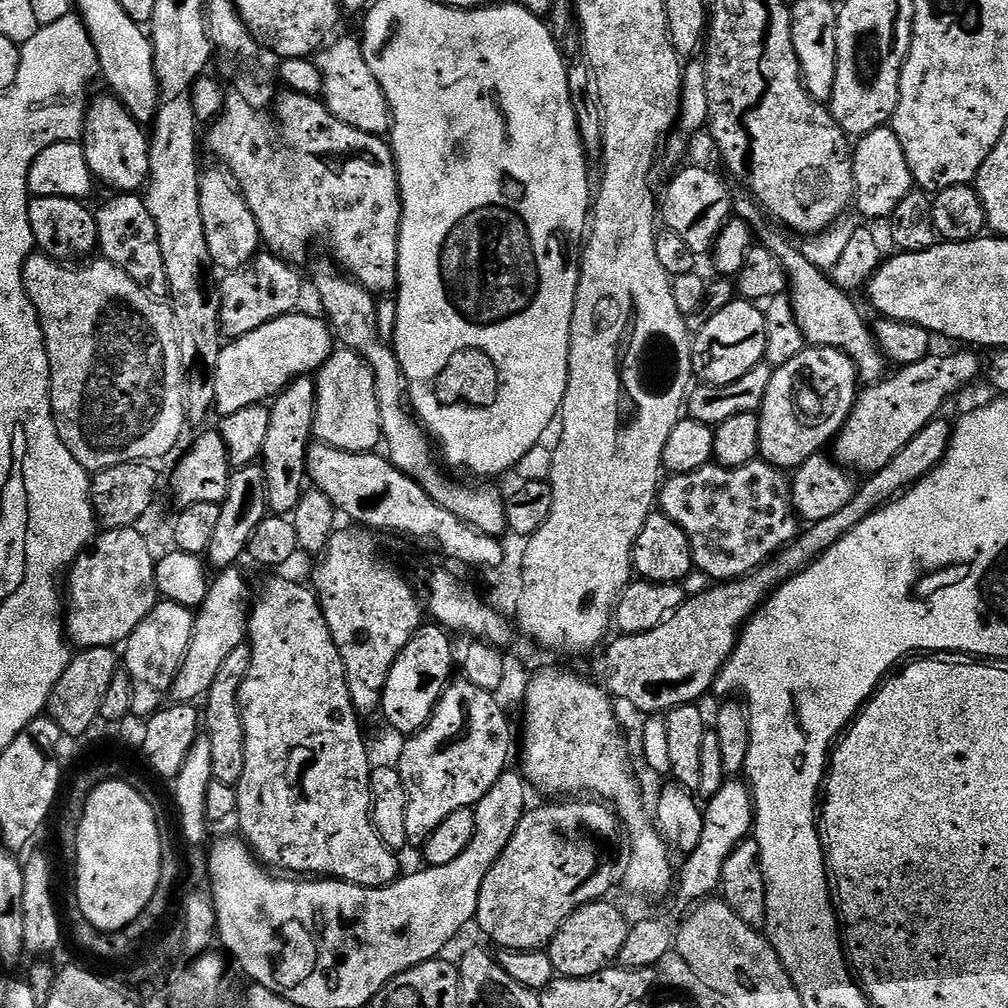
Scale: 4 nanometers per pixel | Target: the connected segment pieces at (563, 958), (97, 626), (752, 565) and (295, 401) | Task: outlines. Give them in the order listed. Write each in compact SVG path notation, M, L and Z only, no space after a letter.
M607 899L595 900L564 919L546 949L557 977L585 980L619 961L620 951L628 937L630 920L608 903Z
M139 527L101 531L66 573L66 632L77 649L111 648L127 641L158 602L156 561Z
M757 458L741 468L723 468L718 463L710 463L681 476L669 475L660 485L658 508L690 538L692 563L695 571L705 572L709 581L723 582L739 580L767 562L795 540L801 531L802 524L792 508L792 485L785 469L775 468L763 458Z
M312 378L293 380L268 408L270 427L262 467L266 474L266 494L269 513L291 517L306 491L308 450L314 440L312 427L316 417L316 381Z

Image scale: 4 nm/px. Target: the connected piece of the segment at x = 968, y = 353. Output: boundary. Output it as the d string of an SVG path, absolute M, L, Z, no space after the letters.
M972 350L960 351L964 352L956 352L953 356L929 354L922 362L914 362L910 366L899 369L895 373L897 376L889 375L882 382L867 385L857 395L856 404L852 407L848 421L845 422L839 436L834 441L834 447L836 447L834 459L836 463L853 473L864 472L863 474L871 474L882 470L882 466L886 466L886 462L890 462L890 458L894 458L894 454L898 454L898 450L902 450L902 446L906 446L906 442L910 442L910 438L914 438L914 434L918 434L918 430L922 430L922 426L926 426L931 420L935 420L941 415L940 407L959 388L966 387L979 372L981 375L982 360L980 364L979 358L975 356L977 353Z

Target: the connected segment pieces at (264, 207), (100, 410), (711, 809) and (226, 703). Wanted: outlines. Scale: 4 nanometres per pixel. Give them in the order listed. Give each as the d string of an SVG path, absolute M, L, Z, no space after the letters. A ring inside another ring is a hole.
M289 91L283 95L274 104L280 128L268 114L247 104L239 94L229 95L224 111L207 129L209 150L240 183L240 190L258 222L263 247L271 255L287 260L293 266L300 266L304 259L309 259L308 247L315 240L328 240L336 263L367 292L391 293L398 278L402 202L396 159L389 141L362 130L354 130L354 126L334 118L323 99Z
M33 254L28 257L24 264L24 289L34 302L34 310L40 319L40 325L44 331L44 341L46 342L46 354L50 358L50 374L52 375L52 413L54 422L58 426L58 434L78 458L78 462L87 468L89 473L95 474L106 470L110 466L125 464L131 460L141 462L160 462L167 452L172 452L176 448L176 443L180 440L180 435L186 429L186 413L184 410L184 386L186 377L182 366L182 354L178 346L178 334L176 333L176 323L171 307L167 303L161 302L157 297L150 295L134 278L130 278L118 266L114 266L109 260L96 258L85 268L72 268L76 266L65 266L61 261L54 260L50 256L43 254Z
M725 779L722 790L714 794L712 800L707 801L703 809L702 839L698 841L698 850L687 855L684 869L678 872L678 888L684 900L700 902L711 897L719 889L722 878L722 866L730 854L742 841L753 835L756 823L756 806L752 799L752 789L743 779ZM713 891L713 892L712 892Z
M247 643L240 644L238 650L226 657L226 662L222 662L203 701L204 708L202 707L202 724L206 729L214 761L212 778L233 786L239 784L244 769L244 727L240 717L240 687L248 673L251 657L252 649Z

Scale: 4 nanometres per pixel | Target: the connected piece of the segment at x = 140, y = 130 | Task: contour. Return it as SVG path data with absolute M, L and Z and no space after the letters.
M111 94L93 95L88 105L88 113L84 115L84 134L82 143L86 154L86 166L90 166L93 177L100 180L116 194L136 194L148 183L150 174L150 136L145 127L138 123L122 106L122 102Z

